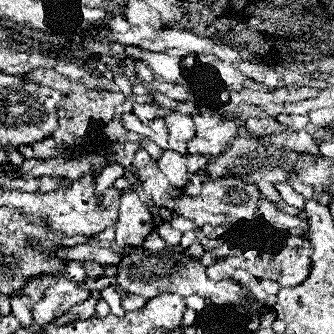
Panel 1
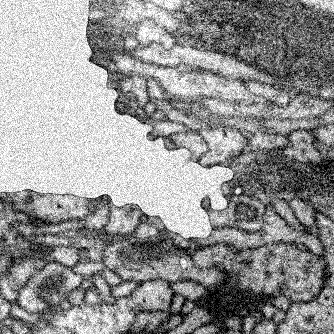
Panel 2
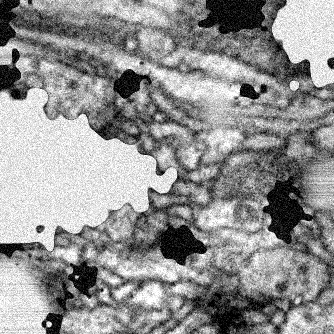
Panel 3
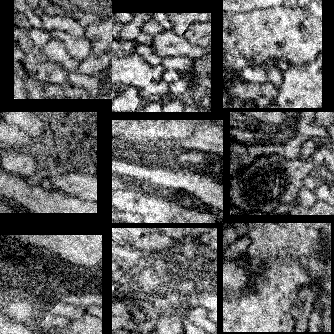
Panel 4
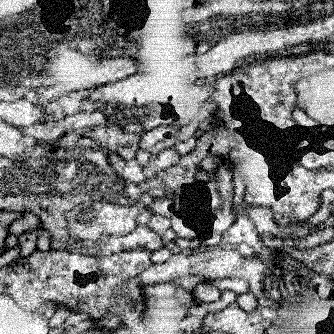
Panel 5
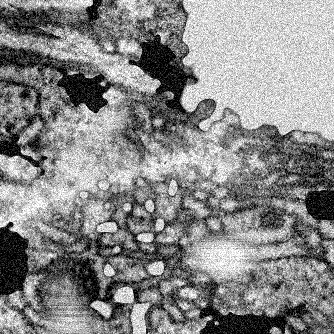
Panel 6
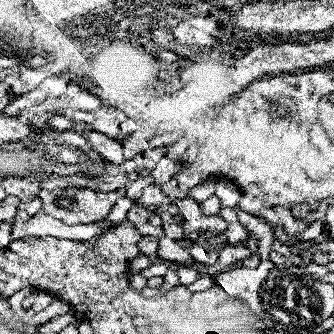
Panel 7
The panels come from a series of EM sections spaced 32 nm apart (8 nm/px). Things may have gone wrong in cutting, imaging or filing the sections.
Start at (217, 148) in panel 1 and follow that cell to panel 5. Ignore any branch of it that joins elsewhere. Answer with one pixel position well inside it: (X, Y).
(113, 139)

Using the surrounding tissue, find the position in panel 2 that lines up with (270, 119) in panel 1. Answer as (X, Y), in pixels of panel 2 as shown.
(280, 134)

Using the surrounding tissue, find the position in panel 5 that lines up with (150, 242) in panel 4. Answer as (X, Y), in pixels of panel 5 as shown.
(76, 142)

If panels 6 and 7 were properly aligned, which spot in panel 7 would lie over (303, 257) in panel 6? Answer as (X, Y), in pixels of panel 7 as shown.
(34, 235)

